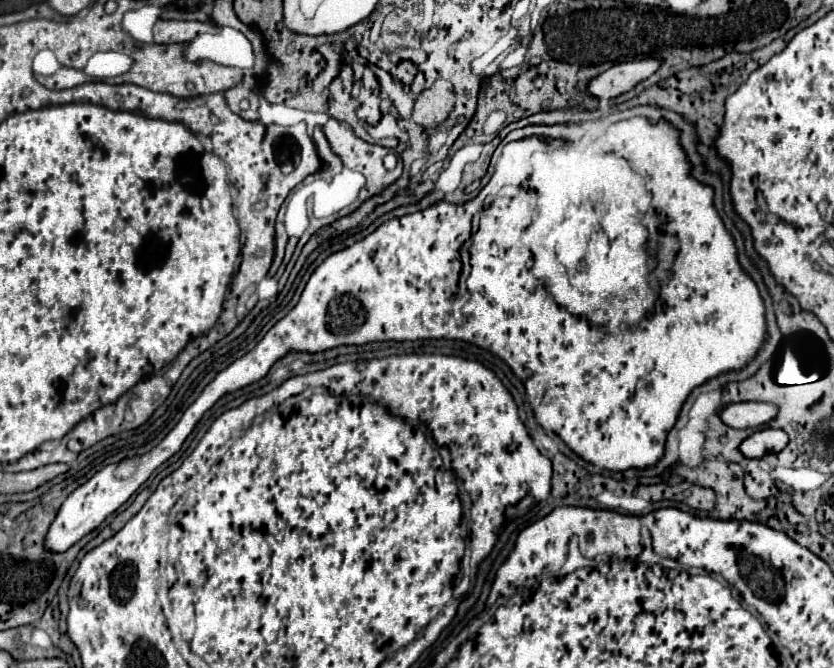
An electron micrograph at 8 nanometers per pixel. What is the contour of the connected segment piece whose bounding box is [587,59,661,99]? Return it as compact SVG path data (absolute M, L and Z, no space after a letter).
M659 59L625 61L619 65L613 65L611 69L601 73L599 77L595 77L595 81L591 81L587 91L599 99L613 99L613 97L633 89L637 83L645 81L659 67L661 67Z

